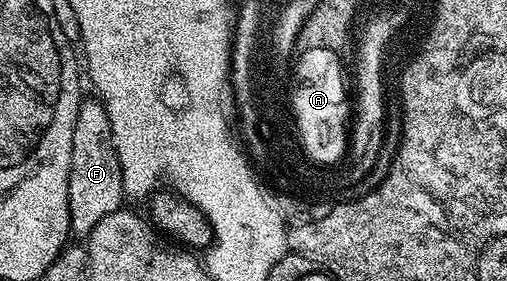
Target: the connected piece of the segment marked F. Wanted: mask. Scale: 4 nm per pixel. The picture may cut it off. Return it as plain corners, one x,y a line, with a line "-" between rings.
82,99
71,139
73,153
69,171
69,230
74,237
88,238
91,230
95,230
95,226
99,226
107,214
118,211
122,207
121,200
126,199
119,158
113,148
111,124
100,100

